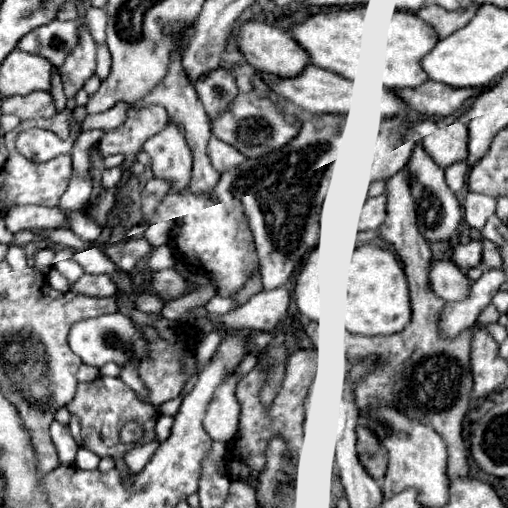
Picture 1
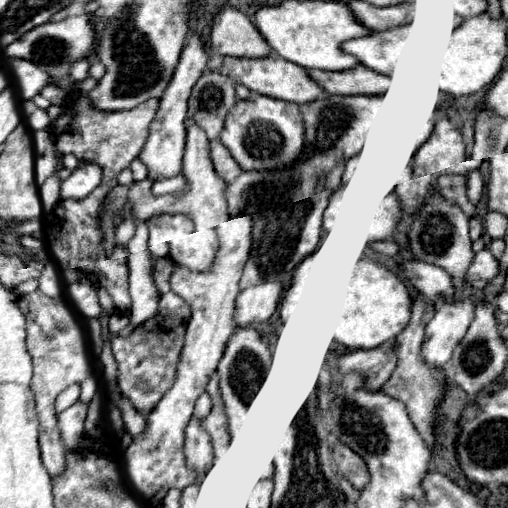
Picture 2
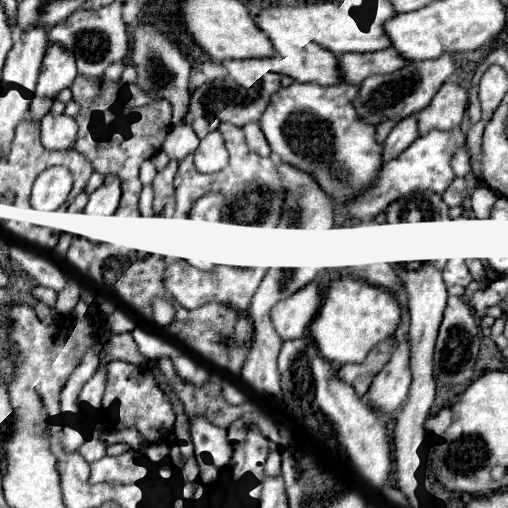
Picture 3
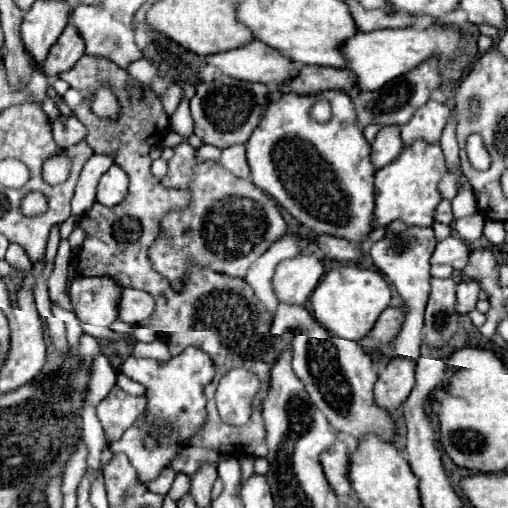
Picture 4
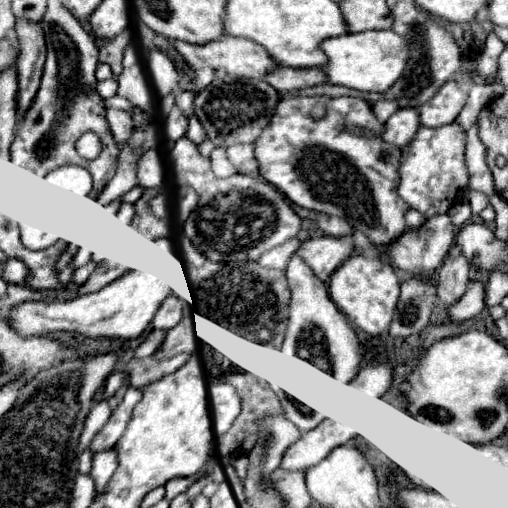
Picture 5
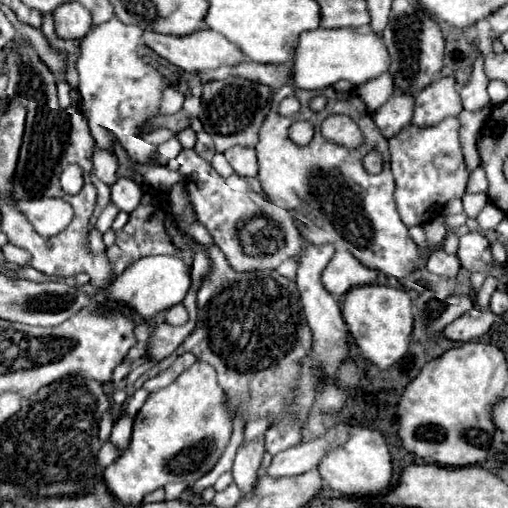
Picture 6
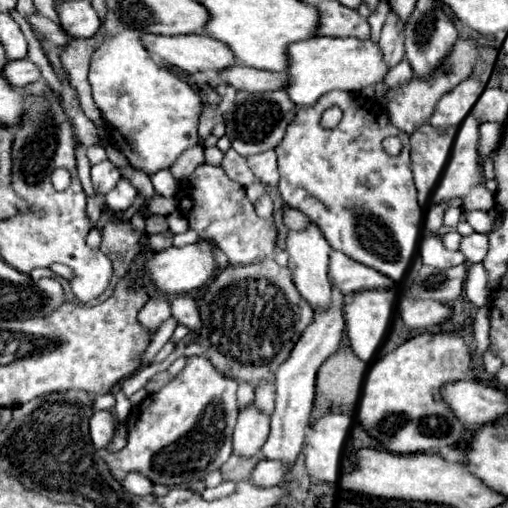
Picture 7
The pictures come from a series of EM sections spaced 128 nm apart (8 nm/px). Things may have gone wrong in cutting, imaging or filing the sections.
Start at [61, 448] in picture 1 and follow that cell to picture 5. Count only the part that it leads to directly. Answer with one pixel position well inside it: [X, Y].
[116, 381]

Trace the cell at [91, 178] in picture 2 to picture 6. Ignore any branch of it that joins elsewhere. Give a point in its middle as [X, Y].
[126, 193]

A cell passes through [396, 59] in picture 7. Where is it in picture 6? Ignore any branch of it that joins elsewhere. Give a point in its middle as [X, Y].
[378, 1]

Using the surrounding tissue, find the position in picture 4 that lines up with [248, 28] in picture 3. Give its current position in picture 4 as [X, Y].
[249, 20]

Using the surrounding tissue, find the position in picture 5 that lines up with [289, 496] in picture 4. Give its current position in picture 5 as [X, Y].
[264, 505]

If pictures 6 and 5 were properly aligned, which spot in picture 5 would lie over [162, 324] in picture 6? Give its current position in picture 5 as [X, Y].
[159, 324]

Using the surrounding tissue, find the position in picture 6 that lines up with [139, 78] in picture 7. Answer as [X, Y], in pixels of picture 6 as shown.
[121, 71]

